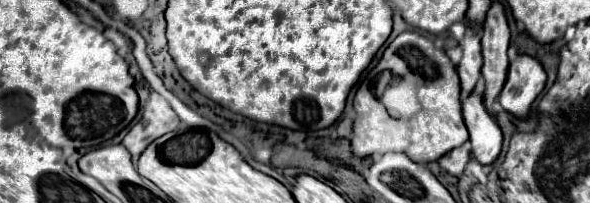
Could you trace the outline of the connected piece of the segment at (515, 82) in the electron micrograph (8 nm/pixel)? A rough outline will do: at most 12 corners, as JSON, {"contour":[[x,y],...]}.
{"contour":[[520,54],[508,68],[500,106],[526,120],[546,86],[536,58]]}

